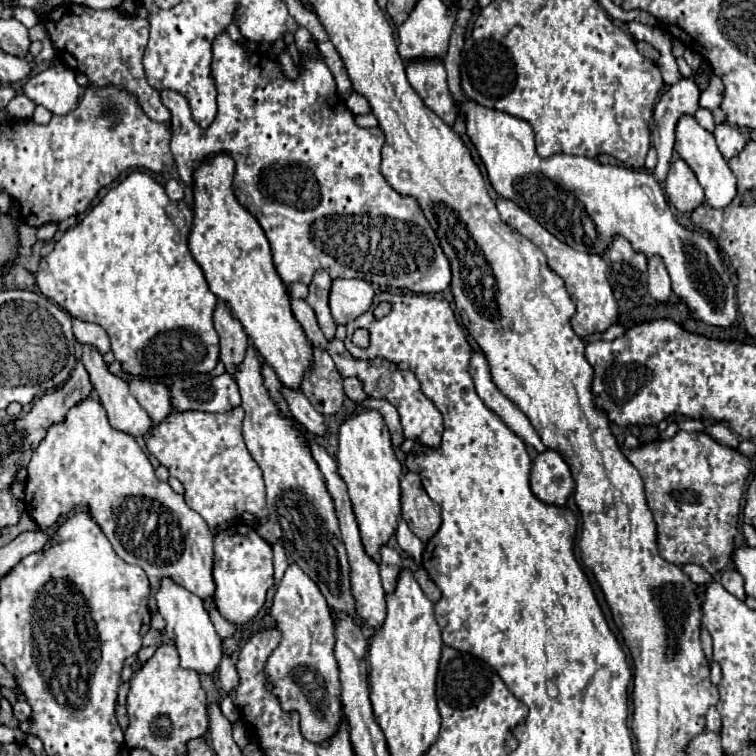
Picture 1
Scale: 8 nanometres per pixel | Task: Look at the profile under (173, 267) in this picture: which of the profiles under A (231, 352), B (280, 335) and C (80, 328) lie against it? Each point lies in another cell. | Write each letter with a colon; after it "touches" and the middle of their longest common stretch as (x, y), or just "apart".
A: touches (215, 328)
B: touches (195, 259)
C: touches (99, 325)

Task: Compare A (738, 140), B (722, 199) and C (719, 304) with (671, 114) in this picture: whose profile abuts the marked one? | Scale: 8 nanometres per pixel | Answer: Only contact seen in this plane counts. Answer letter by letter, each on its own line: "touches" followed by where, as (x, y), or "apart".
A: apart
B: touches (675, 128)
C: touches (655, 178)

